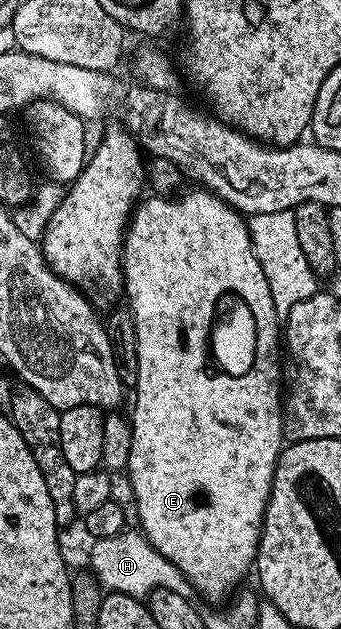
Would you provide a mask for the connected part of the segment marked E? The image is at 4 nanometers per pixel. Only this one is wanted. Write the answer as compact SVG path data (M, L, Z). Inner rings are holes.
M197 187L193 197L181 197L178 201L173 199L169 195L146 196L129 219L125 246L121 248L123 293L135 319L139 351L139 375L135 386L137 402L133 405L133 415L131 413L133 438L127 475L133 488L133 501L137 504L137 517L141 520L140 532L153 544L155 551L159 551L159 555L176 565L196 592L198 589L209 600L224 602L242 584L240 581L244 579L245 572L254 568L257 545L261 542L261 524L273 486L273 466L283 448L283 385L273 381L275 318L271 290L265 285L264 273L258 268L256 255L251 251L249 227L242 214L201 187Z

